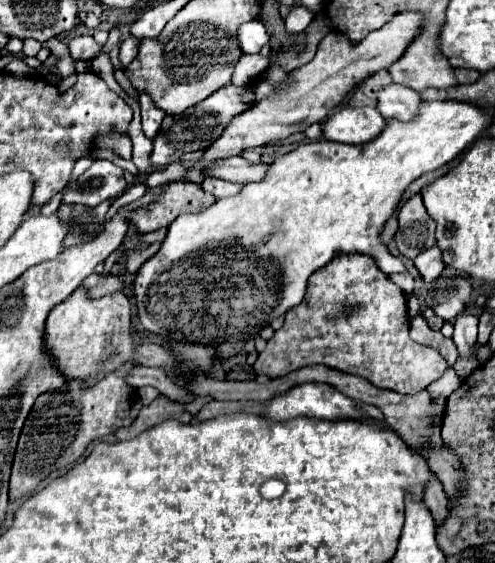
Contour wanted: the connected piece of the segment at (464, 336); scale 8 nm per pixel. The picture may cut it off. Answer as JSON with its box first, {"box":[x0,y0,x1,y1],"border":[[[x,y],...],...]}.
{"box":[453,314,479,356],"border":[[[461,314],[455,318],[453,326],[455,326],[455,334],[453,334],[453,342],[459,348],[459,356],[467,356],[471,352],[471,348],[477,342],[477,324],[479,318],[471,316],[471,314]]]}

